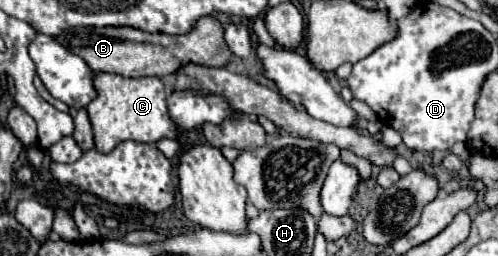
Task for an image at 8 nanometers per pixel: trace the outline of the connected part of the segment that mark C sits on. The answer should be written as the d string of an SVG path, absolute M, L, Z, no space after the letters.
M99 74L95 78L99 96L87 106L93 132L95 148L99 152L111 152L123 140L135 142L159 142L161 138L179 138L177 124L169 118L165 88L159 78L125 78L119 74Z

